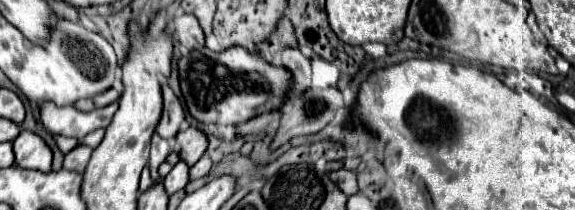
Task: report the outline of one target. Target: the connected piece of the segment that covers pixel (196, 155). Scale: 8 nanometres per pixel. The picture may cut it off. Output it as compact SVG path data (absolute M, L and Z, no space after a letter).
M189 126L189 128L185 128L185 130L181 130L177 134L173 150L181 156L183 162L187 162L189 166L193 166L205 154L207 146L209 146L207 136L199 128Z

